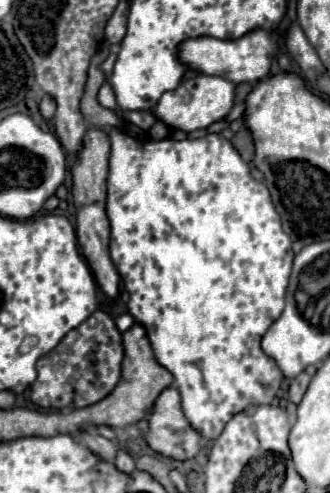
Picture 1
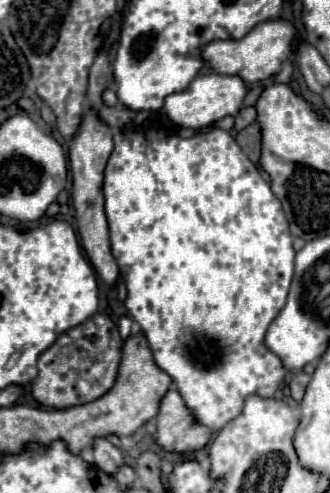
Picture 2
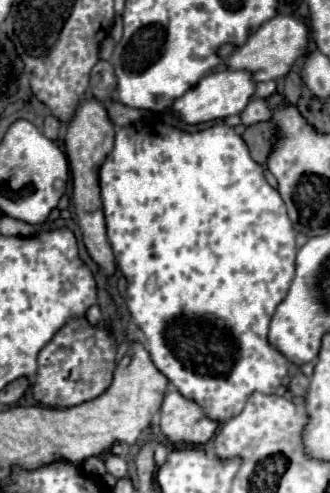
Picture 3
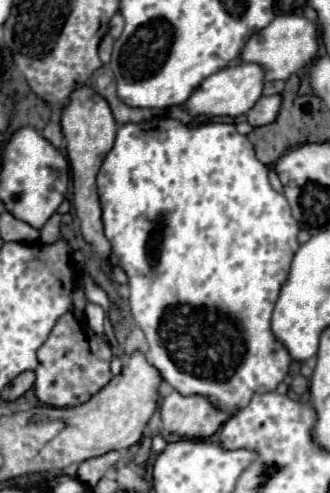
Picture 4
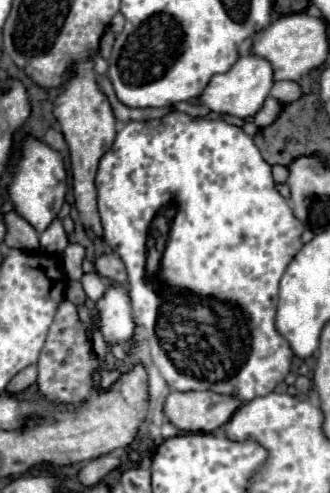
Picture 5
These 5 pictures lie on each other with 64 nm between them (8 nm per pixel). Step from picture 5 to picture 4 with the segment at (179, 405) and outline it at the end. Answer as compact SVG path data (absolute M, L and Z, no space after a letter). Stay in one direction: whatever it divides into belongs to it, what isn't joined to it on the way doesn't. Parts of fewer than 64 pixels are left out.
M176 390L162 400L160 412L164 428L182 438L208 438L230 418L206 396L182 396Z

